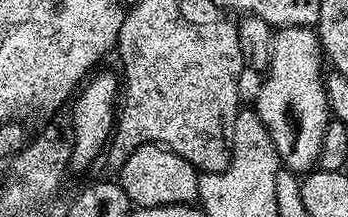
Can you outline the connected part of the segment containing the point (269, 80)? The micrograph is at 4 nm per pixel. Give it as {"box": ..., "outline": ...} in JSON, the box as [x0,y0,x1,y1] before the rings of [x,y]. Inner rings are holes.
{"box":[254,26,330,172],"outline":[[[285,26],[275,31],[272,60],[256,94],[254,109],[270,132],[281,163],[293,172],[311,171],[320,161],[322,136],[330,121],[328,93],[324,91],[325,62],[313,27]]]}

